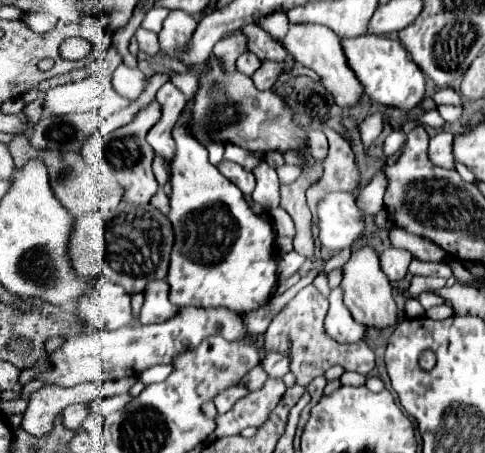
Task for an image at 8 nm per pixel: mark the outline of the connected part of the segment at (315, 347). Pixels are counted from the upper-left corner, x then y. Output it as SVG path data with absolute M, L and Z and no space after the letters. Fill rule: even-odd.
M305 286L283 310L271 320L267 332L265 332L265 350L273 352L287 352L291 356L291 372L297 376L297 384L307 386L315 376L325 374L331 366L339 364L345 370L359 372L363 376L371 374L375 368L375 356L373 350L365 342L355 342L355 344L339 344L323 332L323 316L327 314L329 302L327 298L313 286Z

